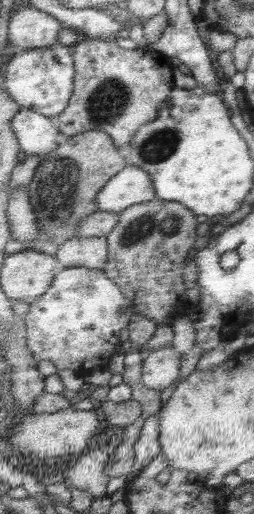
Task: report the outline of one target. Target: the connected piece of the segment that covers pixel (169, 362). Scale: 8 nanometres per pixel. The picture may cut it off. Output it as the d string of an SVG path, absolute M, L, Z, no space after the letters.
M172 342L152 351L142 362L141 381L145 387L162 391L179 377L180 359Z

